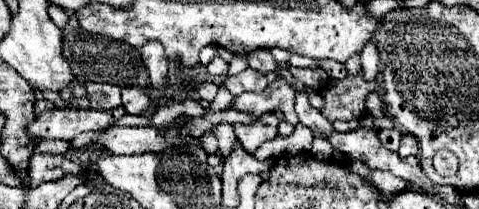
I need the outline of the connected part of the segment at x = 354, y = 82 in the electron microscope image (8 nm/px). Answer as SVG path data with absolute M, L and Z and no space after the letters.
M362 72L358 76L346 76L344 80L330 80L322 90L322 98L324 98L324 108L322 108L322 116L328 118L330 122L334 120L358 120L364 116L364 100L370 92L374 92L378 88L378 82L366 82Z

